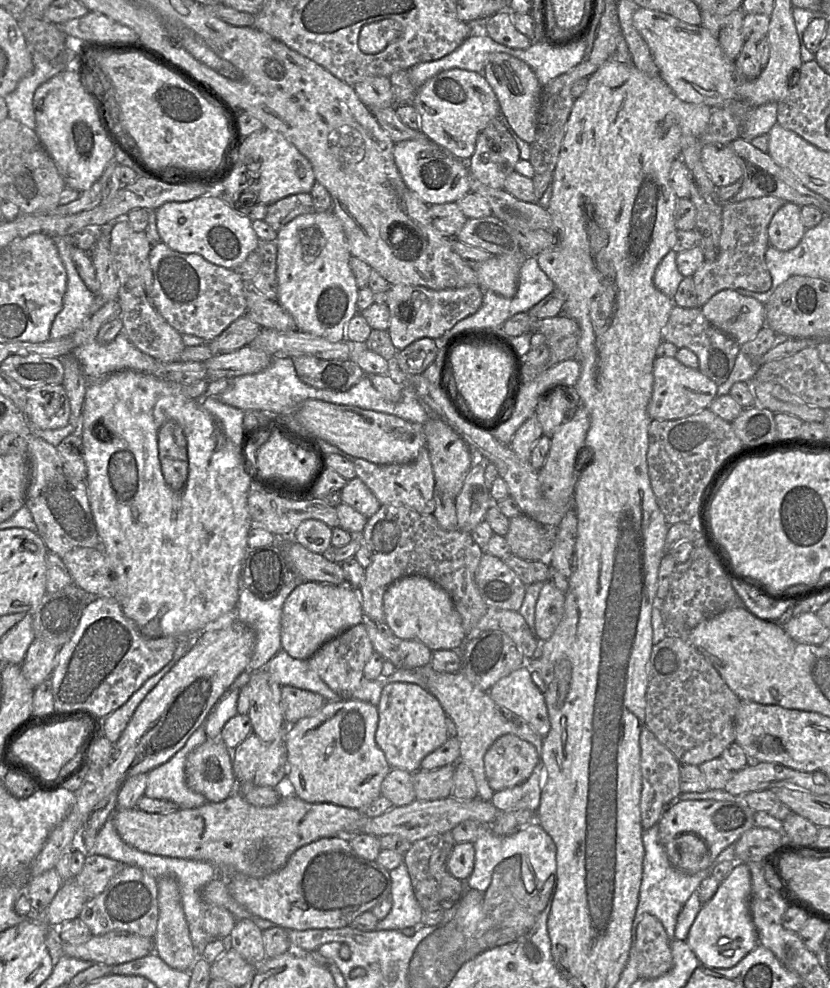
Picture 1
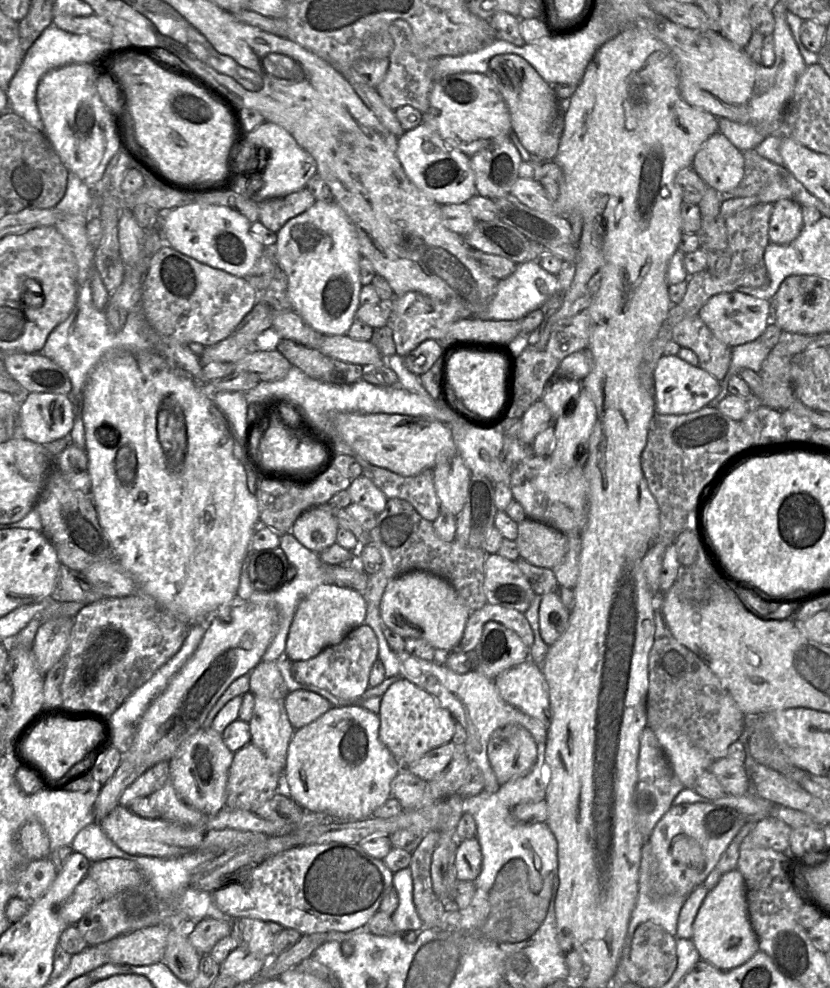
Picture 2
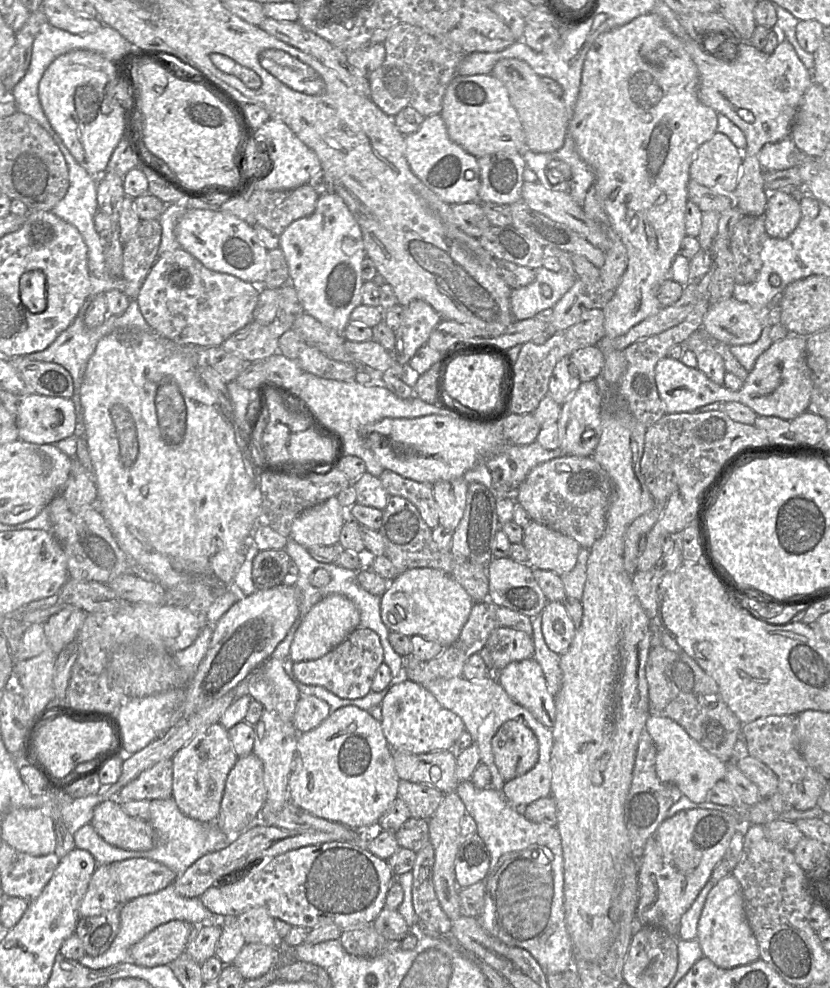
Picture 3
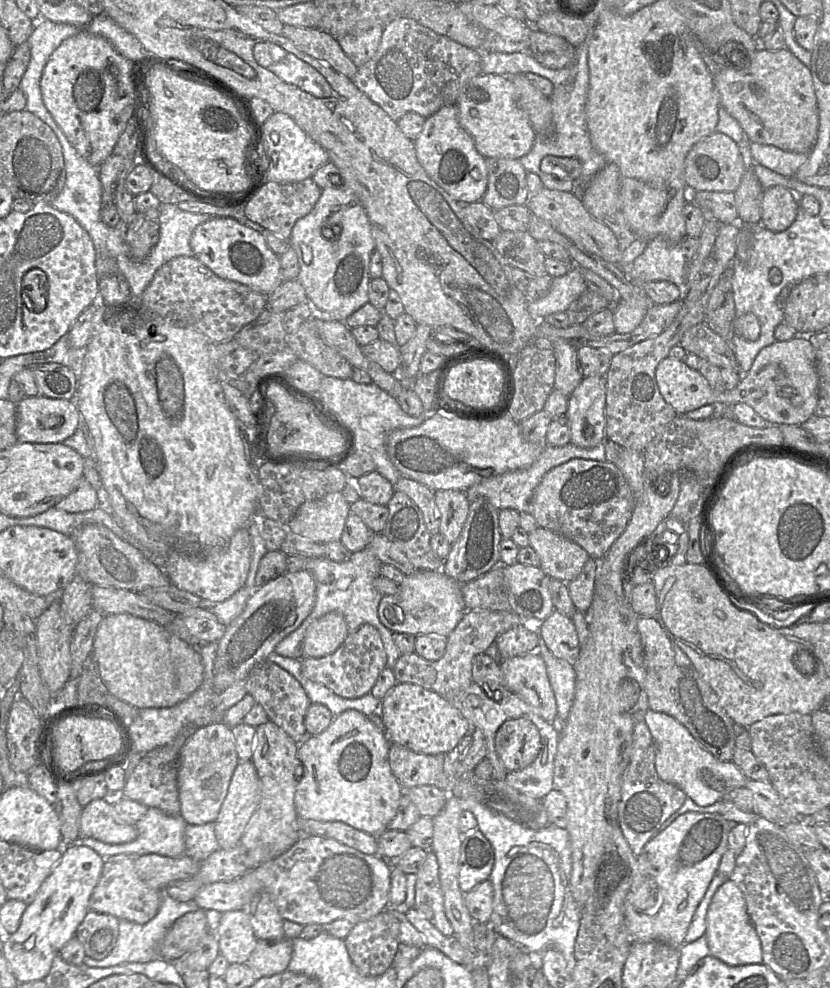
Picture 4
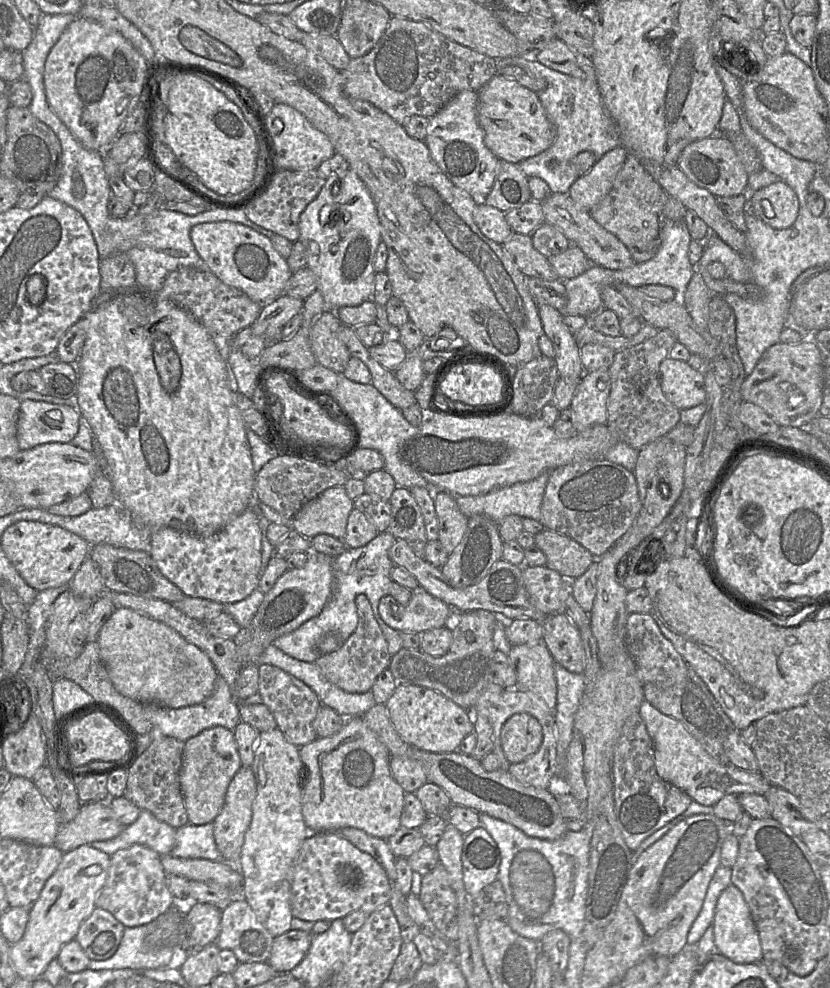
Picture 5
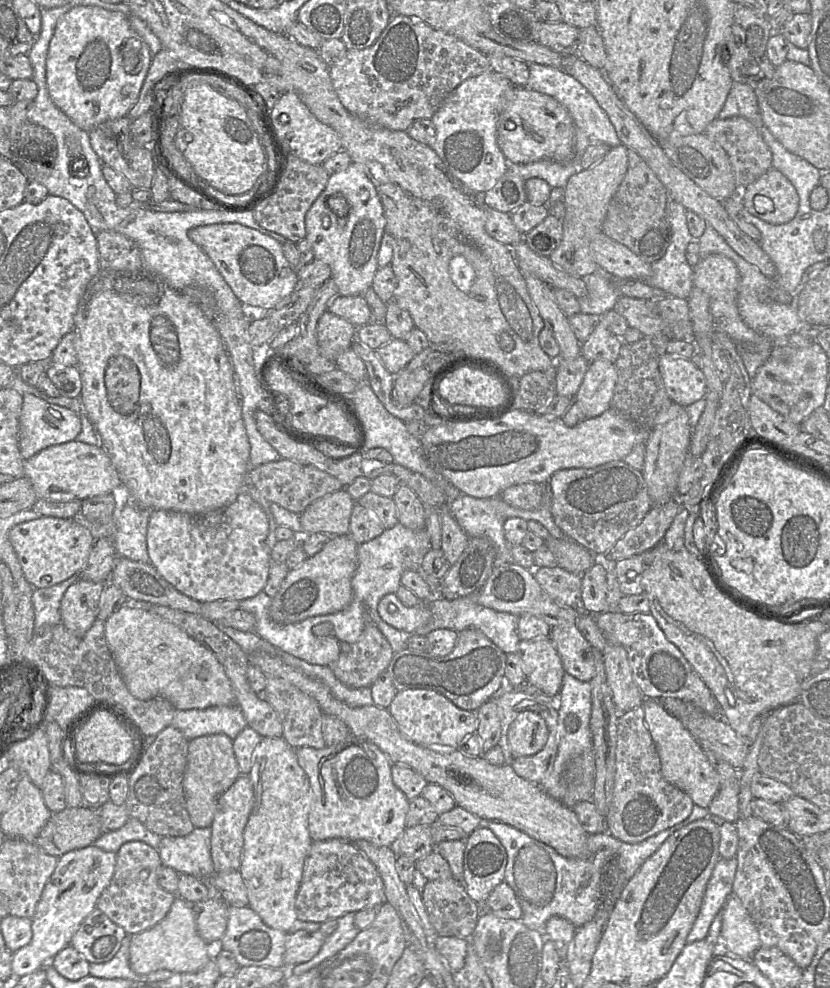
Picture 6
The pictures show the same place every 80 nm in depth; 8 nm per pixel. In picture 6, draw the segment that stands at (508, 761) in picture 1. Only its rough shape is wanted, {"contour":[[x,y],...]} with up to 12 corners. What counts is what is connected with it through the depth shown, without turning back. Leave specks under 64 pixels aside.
{"contour":[[520,712],[508,729],[514,758],[537,754],[548,739],[544,719]]}

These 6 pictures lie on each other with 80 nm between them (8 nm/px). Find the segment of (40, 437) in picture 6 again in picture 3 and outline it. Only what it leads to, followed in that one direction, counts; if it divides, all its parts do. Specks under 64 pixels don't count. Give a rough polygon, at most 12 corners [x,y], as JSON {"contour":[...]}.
{"contour":[[20,398],[18,439],[55,444],[77,434],[71,398]]}

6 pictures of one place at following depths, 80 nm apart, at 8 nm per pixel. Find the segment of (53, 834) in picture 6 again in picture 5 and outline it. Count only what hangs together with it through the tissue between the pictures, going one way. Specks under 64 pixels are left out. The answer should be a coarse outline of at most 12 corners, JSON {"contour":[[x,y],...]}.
{"contour":[[107,801],[81,804],[59,824],[65,853],[113,839],[124,828]]}

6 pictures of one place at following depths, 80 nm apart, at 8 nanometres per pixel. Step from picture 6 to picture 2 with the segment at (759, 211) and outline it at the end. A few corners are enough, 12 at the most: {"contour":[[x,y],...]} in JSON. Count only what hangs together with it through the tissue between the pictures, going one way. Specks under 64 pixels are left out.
{"contour":[[773,204],[770,243],[788,245],[804,226],[801,207]]}

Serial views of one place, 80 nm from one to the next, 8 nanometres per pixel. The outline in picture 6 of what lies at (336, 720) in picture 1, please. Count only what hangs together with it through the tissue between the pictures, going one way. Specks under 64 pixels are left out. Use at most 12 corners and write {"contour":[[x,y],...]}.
{"contour":[[352,736],[299,747],[313,841],[393,847],[409,800]]}

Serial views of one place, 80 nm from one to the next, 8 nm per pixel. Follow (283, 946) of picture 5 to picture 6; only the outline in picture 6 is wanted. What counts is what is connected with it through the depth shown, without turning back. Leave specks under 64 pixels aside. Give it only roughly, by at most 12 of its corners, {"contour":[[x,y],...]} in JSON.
{"contour":[[320,930],[287,933],[286,970],[312,959],[326,937]]}

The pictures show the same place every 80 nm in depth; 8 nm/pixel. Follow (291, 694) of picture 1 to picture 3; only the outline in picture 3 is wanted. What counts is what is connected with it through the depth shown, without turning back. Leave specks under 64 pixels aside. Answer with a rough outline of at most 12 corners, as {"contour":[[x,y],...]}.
{"contour":[[301,694],[292,724],[298,733],[318,727],[330,714],[325,701]]}

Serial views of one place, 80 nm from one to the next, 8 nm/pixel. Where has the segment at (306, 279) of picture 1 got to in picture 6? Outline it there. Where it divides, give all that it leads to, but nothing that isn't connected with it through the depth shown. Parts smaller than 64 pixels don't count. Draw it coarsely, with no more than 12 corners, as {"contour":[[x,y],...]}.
{"contour":[[360,164],[305,215],[338,295],[371,287],[385,226]]}

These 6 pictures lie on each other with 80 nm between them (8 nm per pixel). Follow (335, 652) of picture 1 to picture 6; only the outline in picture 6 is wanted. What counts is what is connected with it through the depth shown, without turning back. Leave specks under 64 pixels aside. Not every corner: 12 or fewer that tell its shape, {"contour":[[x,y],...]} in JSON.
{"contour":[[366,617],[328,666],[343,685],[371,688],[393,654]]}

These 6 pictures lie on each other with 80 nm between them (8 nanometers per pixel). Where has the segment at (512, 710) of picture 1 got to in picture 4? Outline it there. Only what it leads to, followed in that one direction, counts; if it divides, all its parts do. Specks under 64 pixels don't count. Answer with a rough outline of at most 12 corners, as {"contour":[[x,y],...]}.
{"contour":[[537,652],[501,660],[504,686],[546,721],[556,700]]}

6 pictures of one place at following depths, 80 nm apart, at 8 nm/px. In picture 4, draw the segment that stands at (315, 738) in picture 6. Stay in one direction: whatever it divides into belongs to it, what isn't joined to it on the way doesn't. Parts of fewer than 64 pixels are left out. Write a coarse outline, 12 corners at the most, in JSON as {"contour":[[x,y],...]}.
{"contour":[[271,661],[249,672],[246,689],[296,743],[308,736],[311,701]]}

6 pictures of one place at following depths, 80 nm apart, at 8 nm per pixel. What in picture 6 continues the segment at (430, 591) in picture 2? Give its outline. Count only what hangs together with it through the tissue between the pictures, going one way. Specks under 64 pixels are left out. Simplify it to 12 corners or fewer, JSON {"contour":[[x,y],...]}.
{"contour":[[395,593],[377,611],[383,621],[412,634],[431,617],[426,603],[407,607]]}

